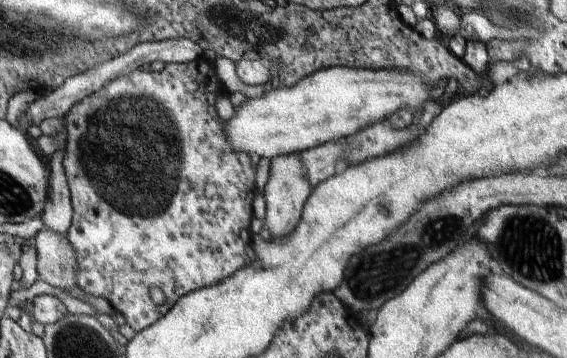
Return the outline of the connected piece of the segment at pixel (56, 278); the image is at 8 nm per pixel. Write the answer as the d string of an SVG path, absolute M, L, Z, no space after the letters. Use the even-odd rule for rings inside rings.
M44 227L35 238L39 278L65 291L79 288L77 253L67 235Z

